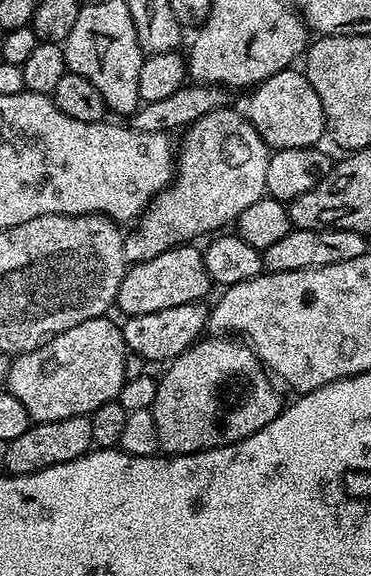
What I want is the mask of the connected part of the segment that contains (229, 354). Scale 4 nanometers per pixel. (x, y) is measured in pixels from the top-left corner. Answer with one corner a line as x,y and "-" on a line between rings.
203,337
184,353
169,360
165,368
167,371
158,379
152,410
158,446
165,454
195,455
198,451
211,451
213,447
239,443
244,437
252,437
252,433
264,429
264,425
271,423
283,409
284,400
274,388
275,380
268,374
267,368
263,367
254,348
238,337
214,338
218,339

